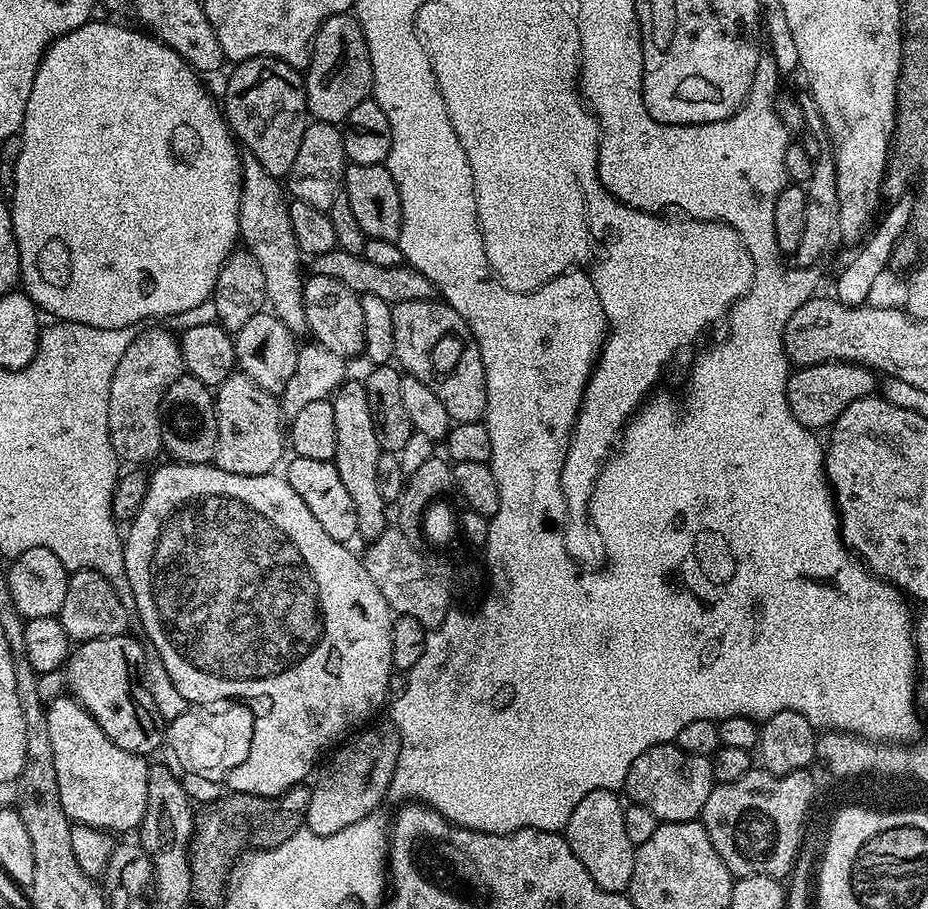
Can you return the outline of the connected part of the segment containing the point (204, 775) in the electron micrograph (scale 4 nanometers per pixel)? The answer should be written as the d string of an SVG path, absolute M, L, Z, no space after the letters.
M192 706L178 718L174 718L167 725L166 735L162 745L162 763L182 782L186 794L193 801L211 802L220 799L222 785L225 783L228 769L235 766L238 761L246 759L250 754L252 731L256 728L254 712L248 706L236 706L232 716L236 719L236 757L228 748L220 748L216 752L215 744L224 736L224 716L216 706Z

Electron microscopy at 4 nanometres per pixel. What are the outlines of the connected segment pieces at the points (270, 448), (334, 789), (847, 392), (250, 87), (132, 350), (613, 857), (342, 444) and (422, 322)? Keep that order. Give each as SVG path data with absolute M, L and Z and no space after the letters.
M239 370L219 384L214 395L218 418L218 442L214 457L216 467L226 470L226 474L243 476L275 473L276 463L285 459L284 448L286 452L286 417L280 409L279 399L273 393L262 390L262 386Z
M391 722L375 724L368 726L373 728L360 730L365 732L357 731L351 739L344 742L349 744L341 743L331 753L333 756L328 769L317 778L316 788L311 789L312 797L306 817L309 829L319 829L320 823L335 825L337 822L360 820L364 816L373 815L379 809L376 807L386 800L400 753L400 731Z
M829 362L826 364L810 364L793 371L788 377L788 405L802 422L802 426L813 430L831 429L836 419L854 402L863 396L873 395L878 388L877 373L867 369L863 364L846 364Z
M256 56L252 60L242 60L228 76L228 85L222 96L222 111L233 136L242 145L243 151L254 154L258 162L271 176L287 177L294 166L294 158L298 158L298 146L302 146L302 138L310 123L308 99L304 93L304 76L286 62L275 60L269 56Z
M148 328L145 332L137 331L132 337L130 346L126 346L126 354L122 354L122 362L118 362L118 370L114 370L114 378L110 378L110 410L108 425L110 426L110 442L117 456L128 466L144 466L147 460L161 455L162 422L160 421L160 403L165 390L180 376L185 375L186 369L180 341L175 335L171 336L164 328Z
M603 788L594 790L578 802L574 814L570 814L570 822L566 829L566 839L570 850L578 854L578 860L582 866L586 866L586 872L602 890L607 892L624 892L630 882L630 874L634 874L634 858L637 845L626 838L626 826L622 826L622 814L625 805L615 791Z
M345 379L330 397L334 406L334 426L338 433L335 466L346 491L354 501L354 514L358 514L358 536L364 542L376 540L389 527L389 505L378 494L377 470L381 451L378 434L374 434L374 418L370 418L370 398L359 379Z
M439 298L392 305L395 363L407 375L426 382L442 401L453 421L465 424L487 413L486 374L482 354L470 326L450 305Z

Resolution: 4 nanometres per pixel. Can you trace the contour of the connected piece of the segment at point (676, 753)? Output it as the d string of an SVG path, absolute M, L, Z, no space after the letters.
M673 742L659 744L646 750L646 754L638 754L630 766L630 774L626 774L623 791L628 792L627 799L631 803L646 806L646 810L651 810L661 822L669 824L697 819L703 813L713 787L711 759L686 754L686 750Z

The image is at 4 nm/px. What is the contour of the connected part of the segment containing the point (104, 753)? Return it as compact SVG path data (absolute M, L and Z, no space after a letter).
M65 694L58 697L57 700L49 702L46 706L46 726L50 726L50 747L54 750L54 774L58 774L58 798L62 798L62 810L66 810L68 819L73 824L94 826L113 834L119 834L119 832L135 833L146 814L146 778L150 767L149 761L145 757L139 756L137 752L122 750L122 746L114 746L114 742L110 742L110 738L106 738L102 726L98 726L98 722L71 695Z

